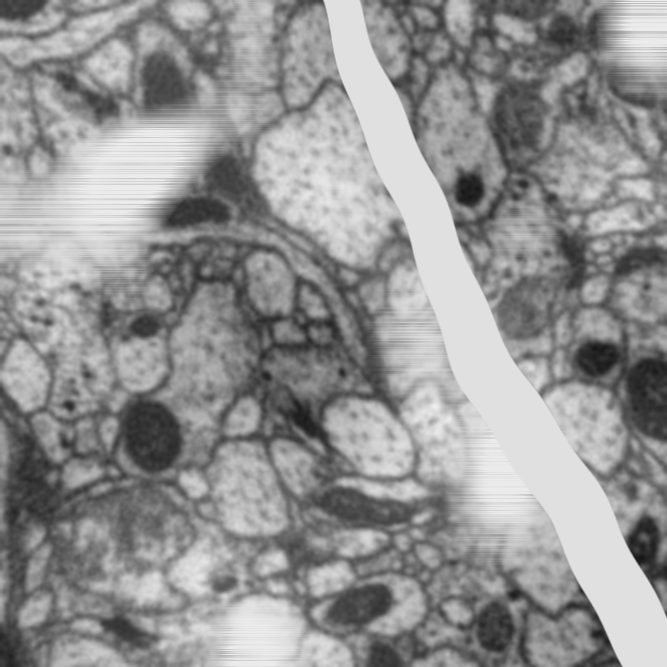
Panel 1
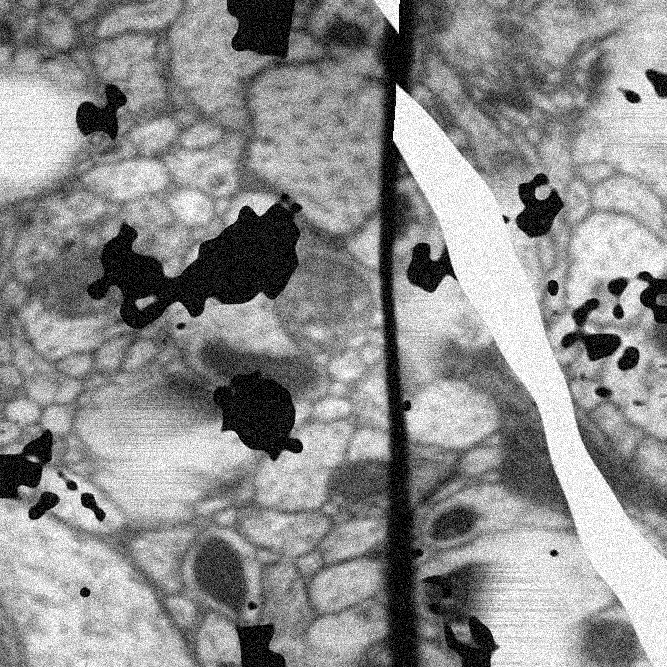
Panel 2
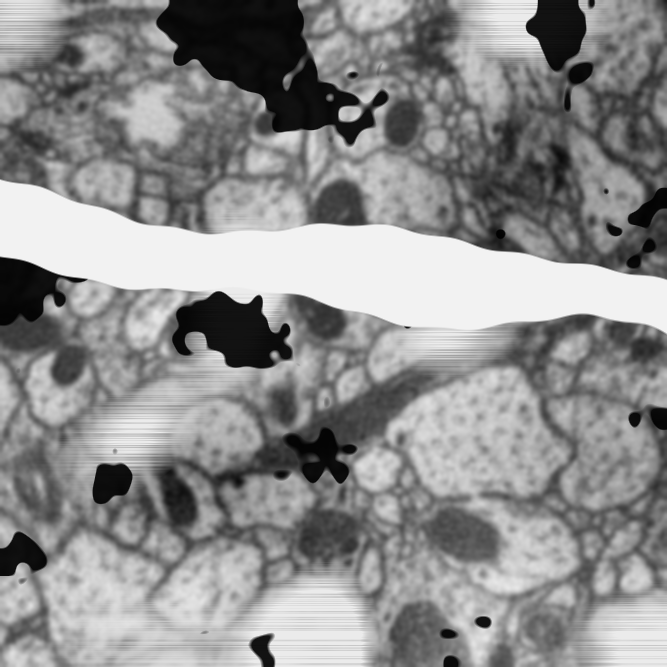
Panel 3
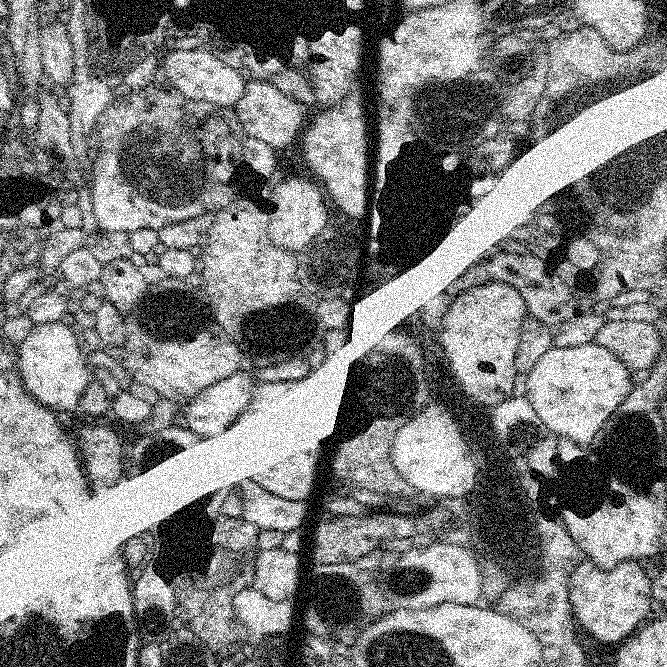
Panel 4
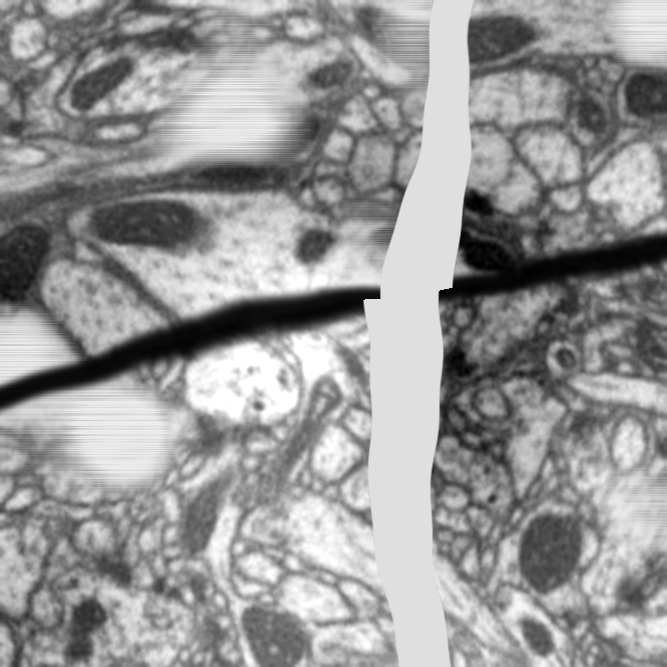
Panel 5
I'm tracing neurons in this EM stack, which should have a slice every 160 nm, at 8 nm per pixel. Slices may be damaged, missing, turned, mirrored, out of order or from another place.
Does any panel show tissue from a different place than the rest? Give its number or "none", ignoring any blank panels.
5

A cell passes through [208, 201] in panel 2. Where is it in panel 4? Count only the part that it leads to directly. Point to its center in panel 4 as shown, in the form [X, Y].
[259, 159]

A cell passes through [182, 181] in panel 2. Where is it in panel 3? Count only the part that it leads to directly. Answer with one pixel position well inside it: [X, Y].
[563, 226]

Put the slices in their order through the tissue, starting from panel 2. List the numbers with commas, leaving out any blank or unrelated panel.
2, 4, 3, 1

